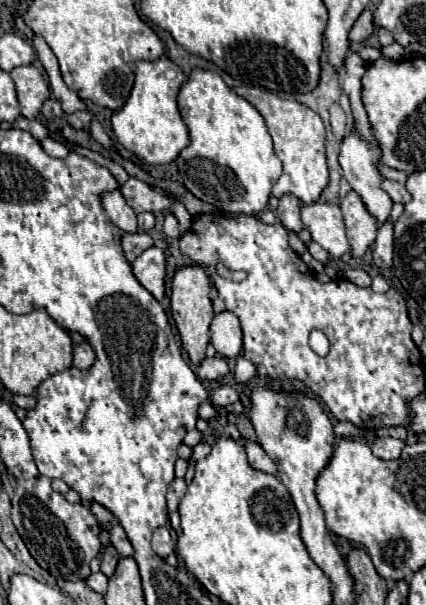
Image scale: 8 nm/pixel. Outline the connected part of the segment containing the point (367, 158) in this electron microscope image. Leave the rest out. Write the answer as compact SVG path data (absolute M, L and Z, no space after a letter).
M354 126L354 130L348 136L344 136L342 146L340 146L340 154L338 154L338 164L342 168L342 176L348 180L348 184L352 186L352 190L356 190L362 196L362 200L364 200L366 208L370 210L370 214L378 220L378 226L382 226L388 220L390 208L392 208L390 196L380 188L380 184L384 180L384 176L380 174L380 170L376 166L380 162L380 152L382 152L380 146L376 142L364 140L360 136L358 128Z

